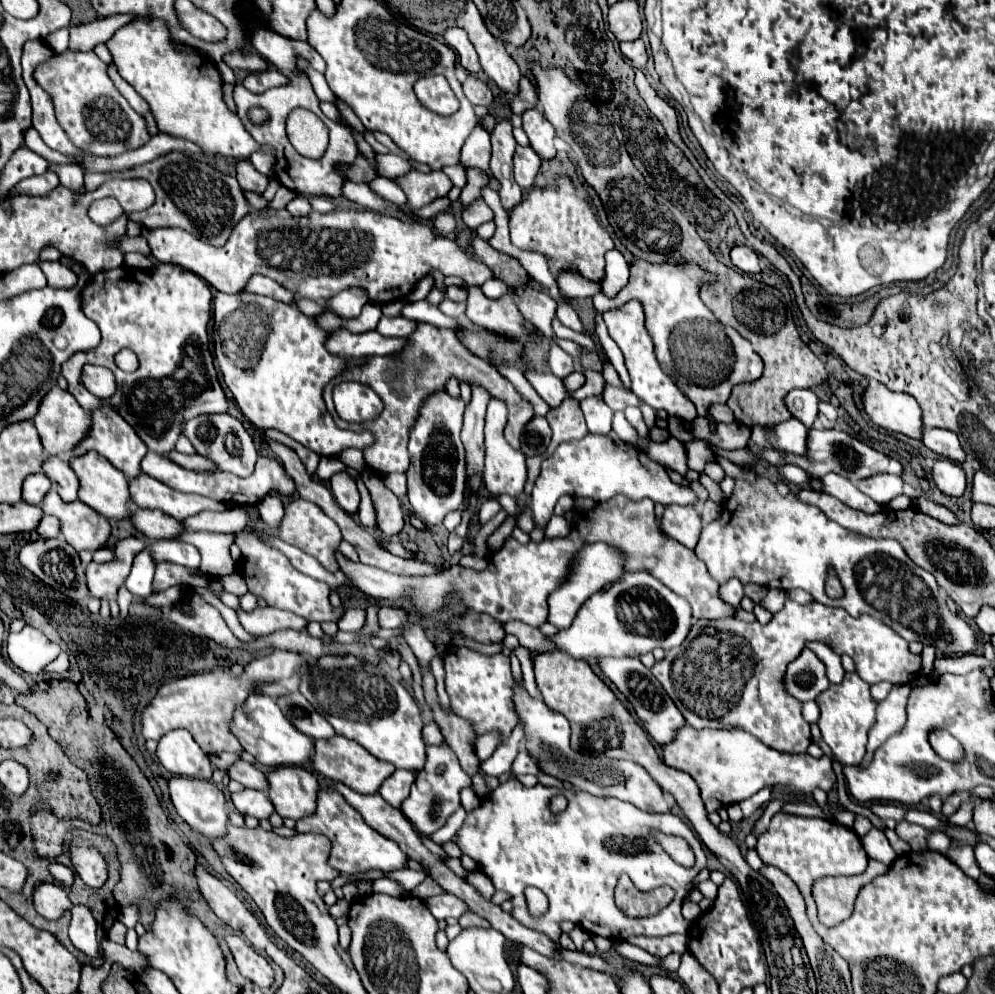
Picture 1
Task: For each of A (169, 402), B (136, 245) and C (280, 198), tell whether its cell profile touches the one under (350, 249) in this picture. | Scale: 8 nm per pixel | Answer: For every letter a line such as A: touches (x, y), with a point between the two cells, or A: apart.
A: touches (189, 271)
B: touches (148, 244)
C: touches (275, 210)

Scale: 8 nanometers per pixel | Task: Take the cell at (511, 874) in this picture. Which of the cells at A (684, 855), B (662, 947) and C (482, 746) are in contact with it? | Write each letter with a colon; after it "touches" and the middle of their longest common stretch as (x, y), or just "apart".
A: touches (668, 853)
B: touches (657, 936)
C: apart

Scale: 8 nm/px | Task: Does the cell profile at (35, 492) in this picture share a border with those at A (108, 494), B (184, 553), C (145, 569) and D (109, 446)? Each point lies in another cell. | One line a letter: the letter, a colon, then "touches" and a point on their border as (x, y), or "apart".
A: apart
B: apart
C: apart
D: apart

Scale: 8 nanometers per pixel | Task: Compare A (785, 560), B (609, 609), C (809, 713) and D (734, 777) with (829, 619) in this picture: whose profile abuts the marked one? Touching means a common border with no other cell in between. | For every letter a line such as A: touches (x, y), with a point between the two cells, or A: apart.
A: touches (862, 615)
B: touches (683, 640)
C: touches (802, 715)
D: touches (751, 735)

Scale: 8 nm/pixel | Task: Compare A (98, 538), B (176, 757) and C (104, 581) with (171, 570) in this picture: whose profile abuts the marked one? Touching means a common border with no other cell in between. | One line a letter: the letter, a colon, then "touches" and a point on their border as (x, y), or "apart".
A: apart
B: apart
C: apart

